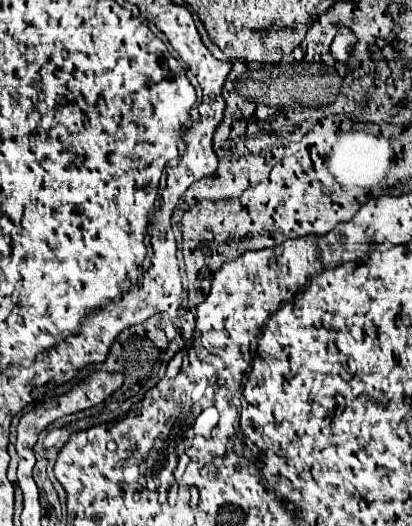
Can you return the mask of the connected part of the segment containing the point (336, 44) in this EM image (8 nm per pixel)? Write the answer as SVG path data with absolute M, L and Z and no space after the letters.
M337 25L337 35L331 43L331 55L333 59L341 61L341 63L349 63L351 51L357 45L357 37L353 35L351 29L345 29L345 25Z

